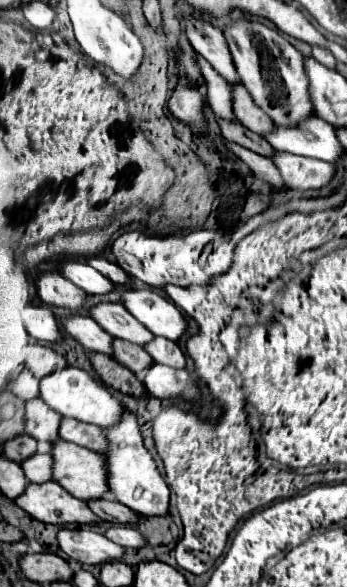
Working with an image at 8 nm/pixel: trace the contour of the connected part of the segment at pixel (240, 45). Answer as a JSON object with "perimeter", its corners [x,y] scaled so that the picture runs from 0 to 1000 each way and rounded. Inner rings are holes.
{"perimeter":[[[686,31],[651,41],[640,58],[663,85],[686,133],[697,147],[720,157],[744,184],[755,184],[795,211],[824,211],[824,215],[853,215],[870,201],[899,198],[870,92],[807,55],[778,51],[749,37]]]}

